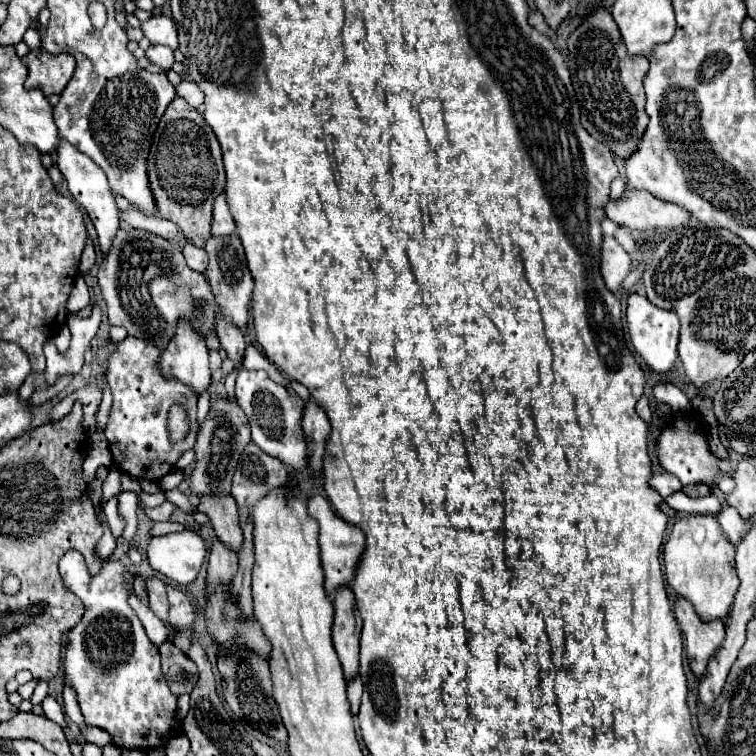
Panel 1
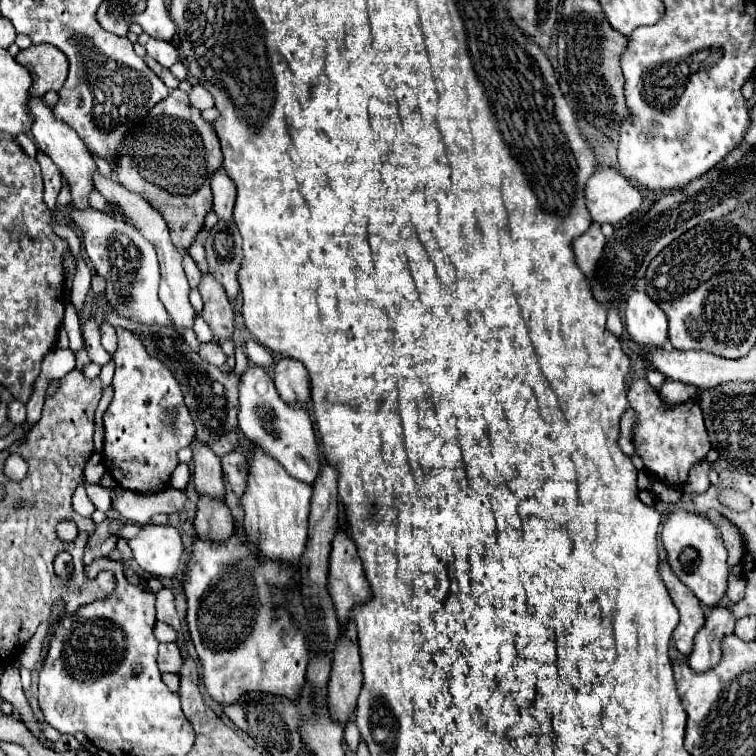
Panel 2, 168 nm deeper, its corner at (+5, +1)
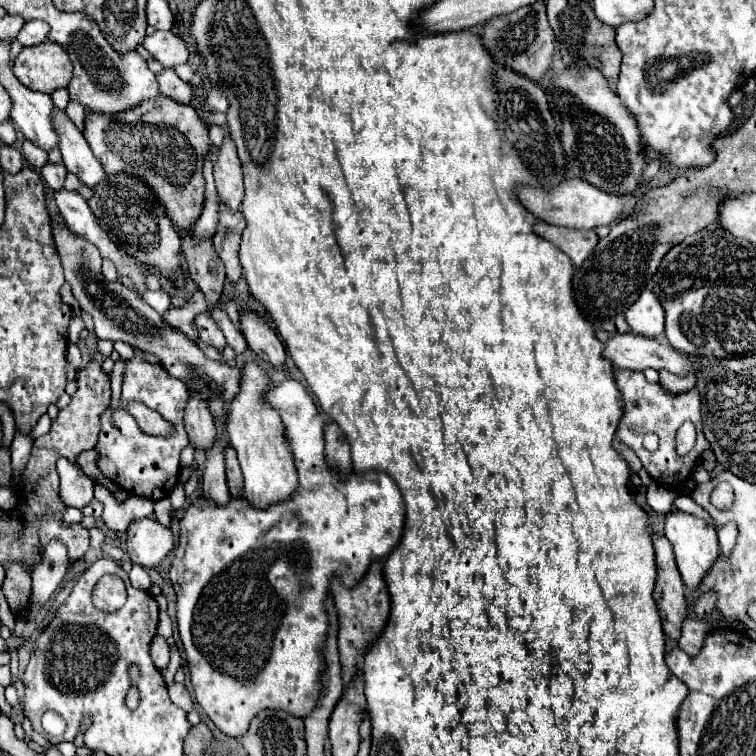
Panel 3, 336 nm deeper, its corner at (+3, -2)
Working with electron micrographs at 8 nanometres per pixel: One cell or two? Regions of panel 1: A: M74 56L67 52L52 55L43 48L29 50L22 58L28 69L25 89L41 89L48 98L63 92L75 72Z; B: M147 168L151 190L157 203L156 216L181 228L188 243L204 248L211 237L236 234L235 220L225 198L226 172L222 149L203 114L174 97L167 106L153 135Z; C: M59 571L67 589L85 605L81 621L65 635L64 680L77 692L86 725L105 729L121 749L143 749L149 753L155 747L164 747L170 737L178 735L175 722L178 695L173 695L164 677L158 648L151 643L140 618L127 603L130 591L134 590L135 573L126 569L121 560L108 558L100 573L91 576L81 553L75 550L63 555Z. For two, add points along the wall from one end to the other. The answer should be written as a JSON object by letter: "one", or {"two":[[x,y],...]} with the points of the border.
{"A":"one","B":{"two":[[223,194],[220,194],[213,201],[210,222],[212,236]]},"C":"one"}

